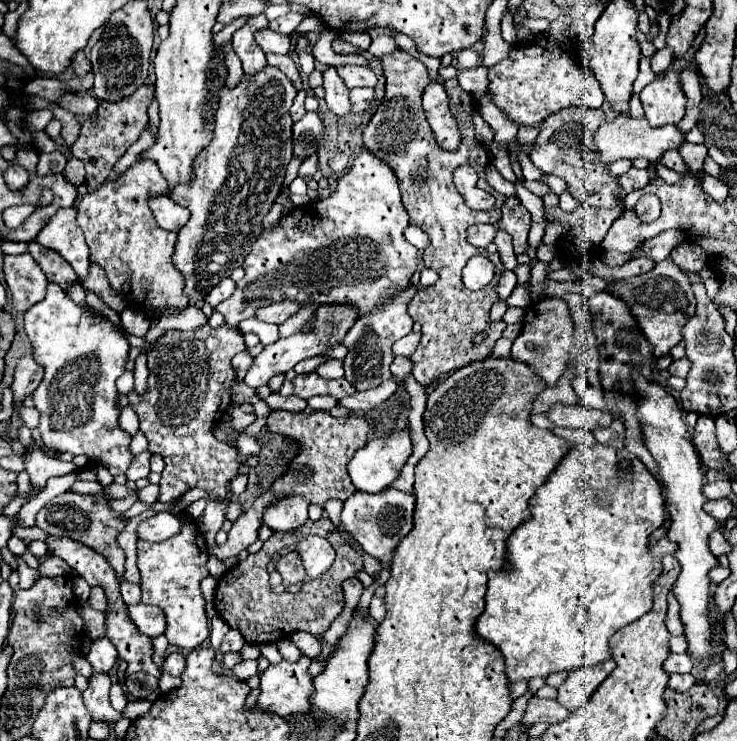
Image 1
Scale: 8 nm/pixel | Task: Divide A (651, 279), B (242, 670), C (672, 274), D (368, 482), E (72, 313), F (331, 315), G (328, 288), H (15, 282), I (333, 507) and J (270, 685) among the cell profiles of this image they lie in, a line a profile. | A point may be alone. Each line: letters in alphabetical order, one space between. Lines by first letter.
A C
B
D
E
F
G
H
I
J

